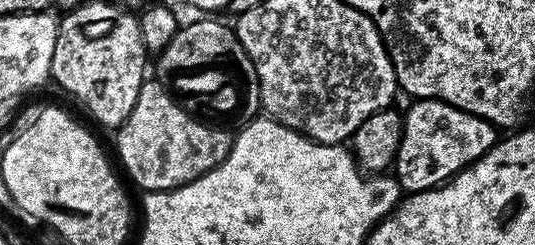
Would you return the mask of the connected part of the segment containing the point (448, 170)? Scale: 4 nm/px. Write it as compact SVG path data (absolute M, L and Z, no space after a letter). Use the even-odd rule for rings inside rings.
M416 99L412 104L415 105L406 109L403 117L401 146L393 165L393 175L404 193L438 188L462 168L477 162L497 143L497 129L485 118L470 116L465 110L443 100Z

